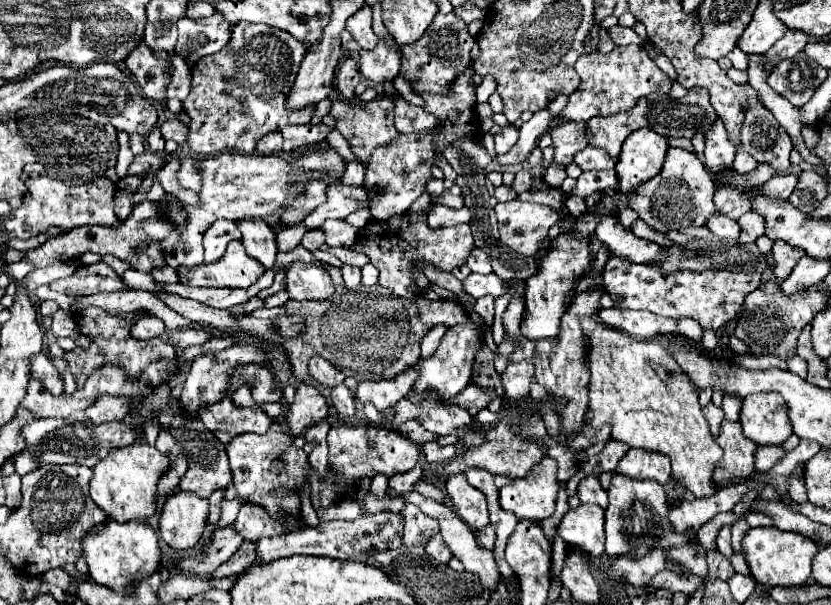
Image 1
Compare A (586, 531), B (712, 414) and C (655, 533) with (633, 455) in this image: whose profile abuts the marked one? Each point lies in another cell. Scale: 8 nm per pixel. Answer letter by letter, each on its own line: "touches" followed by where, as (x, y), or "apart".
A: apart
B: apart
C: touches (638, 479)

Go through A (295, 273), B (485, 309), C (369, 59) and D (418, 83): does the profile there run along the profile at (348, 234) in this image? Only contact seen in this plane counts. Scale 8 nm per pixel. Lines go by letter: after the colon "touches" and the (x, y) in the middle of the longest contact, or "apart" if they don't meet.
A: apart
B: apart
C: apart
D: apart

